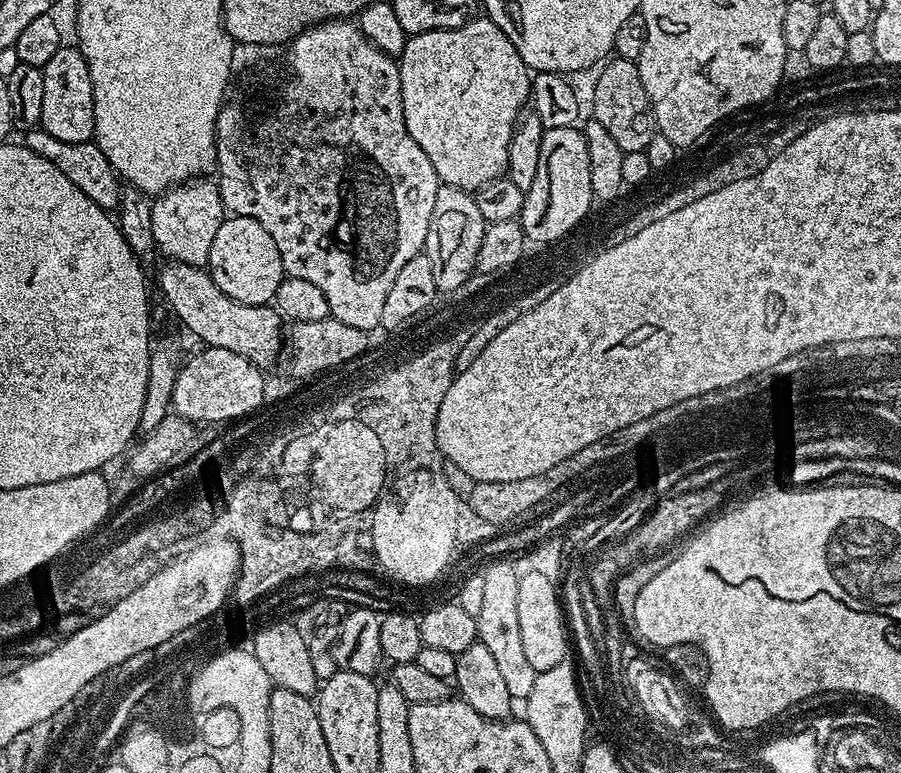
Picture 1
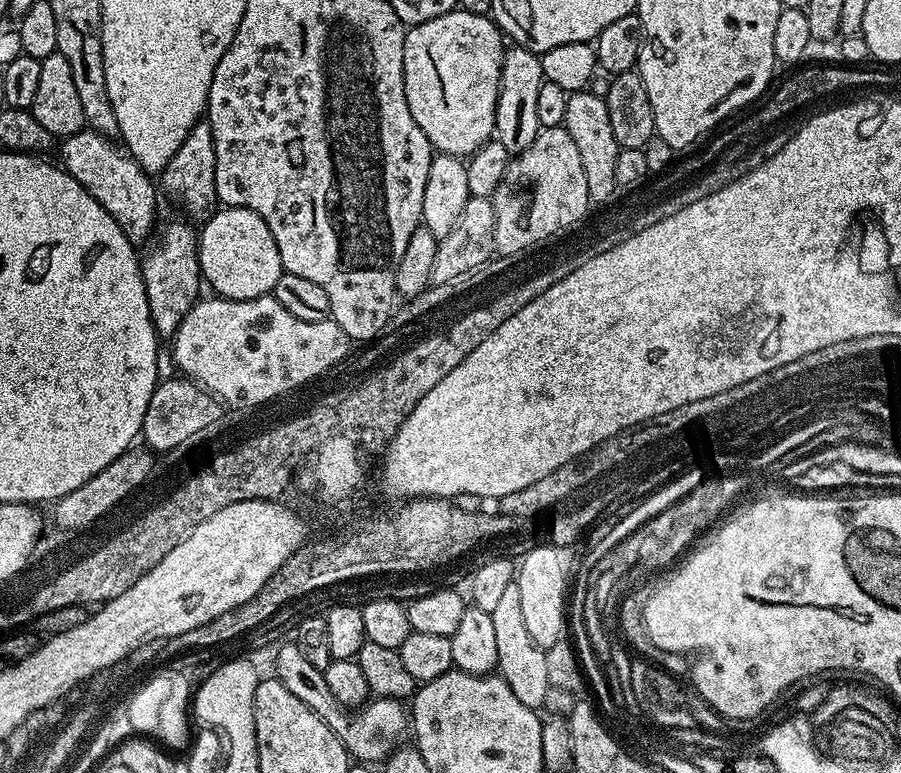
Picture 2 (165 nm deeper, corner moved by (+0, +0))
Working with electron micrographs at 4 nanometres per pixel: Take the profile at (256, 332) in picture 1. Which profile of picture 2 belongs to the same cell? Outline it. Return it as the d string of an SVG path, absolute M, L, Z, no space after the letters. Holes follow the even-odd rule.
M98 131L76 132L72 136L63 137L59 144L61 160L59 163L64 171L70 173L95 198L98 206L102 206L102 210L106 210L106 214L110 214L114 222L118 222L122 234L126 234L126 238L133 246L141 246L140 244L144 243L147 245L158 224L158 219L156 220L158 188L153 177L145 172L144 167L133 156L128 155L115 139L106 137Z

